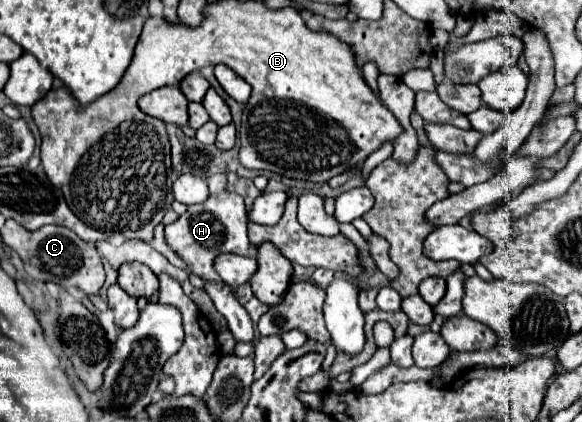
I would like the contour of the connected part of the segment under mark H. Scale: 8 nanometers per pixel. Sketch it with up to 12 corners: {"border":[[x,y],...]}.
{"border":[[238,193],[210,195],[164,229],[202,279],[220,253],[250,255]]}

